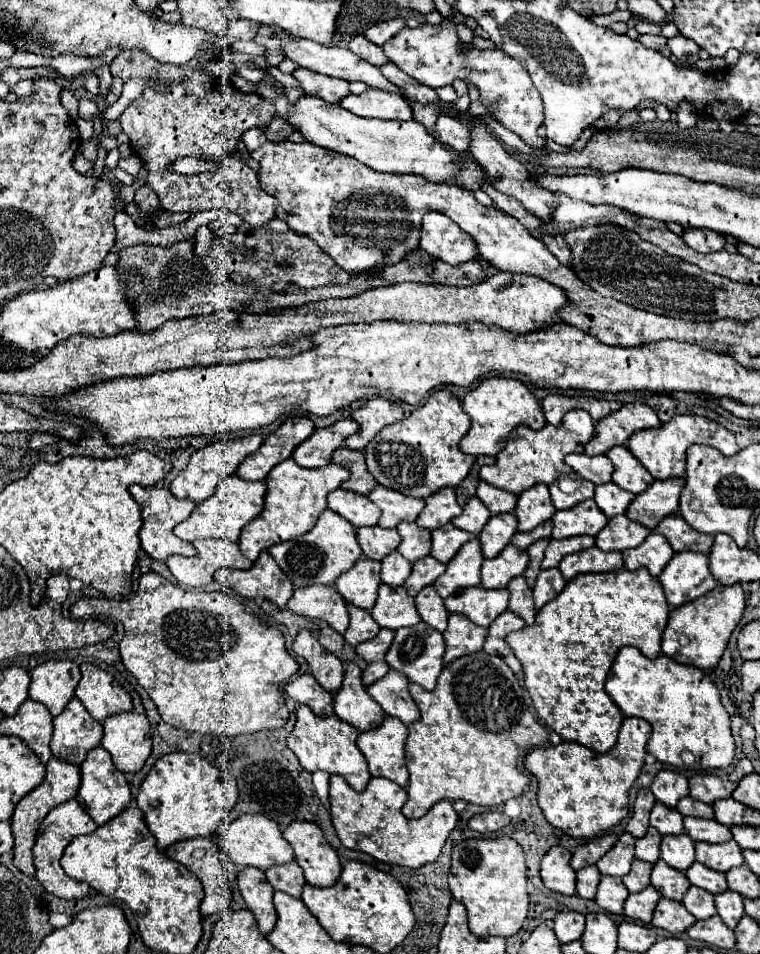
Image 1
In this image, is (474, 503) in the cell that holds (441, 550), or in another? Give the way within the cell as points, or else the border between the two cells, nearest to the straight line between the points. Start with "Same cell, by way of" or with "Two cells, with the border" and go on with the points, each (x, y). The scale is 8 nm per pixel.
Two cells, with the border (451, 523), (454, 526), (460, 527), (460, 530), (465, 530), (466, 532), (477, 534), (478, 536)

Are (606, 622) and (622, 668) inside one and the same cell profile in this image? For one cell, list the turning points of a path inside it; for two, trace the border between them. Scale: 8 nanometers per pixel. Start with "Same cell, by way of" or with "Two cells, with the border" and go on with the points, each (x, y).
Two cells, with the border (625, 717), (605, 689), (608, 672), (620, 648), (627, 645), (635, 646), (644, 656), (651, 659), (657, 658), (661, 653)

